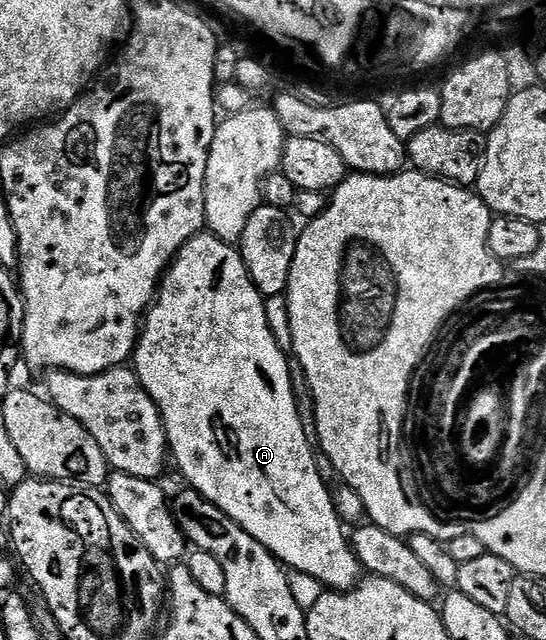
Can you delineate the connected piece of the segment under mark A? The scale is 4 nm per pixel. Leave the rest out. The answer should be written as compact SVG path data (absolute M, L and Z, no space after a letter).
M202 234L188 240L177 251L177 257L169 265L169 271L162 276L156 297L143 317L141 334L137 337L137 348L131 357L131 367L137 374L141 389L149 395L149 399L153 401L153 407L157 409L157 415L161 417L172 463L177 463L178 470L185 475L185 480L189 483L186 485L205 500L210 500L229 520L235 521L240 528L247 530L247 534L251 534L255 542L262 544L274 558L280 560L286 569L294 573L302 572L303 575L325 584L321 586L329 590L352 588L358 580L362 579L363 569L356 554L351 551L347 532L341 529L341 520L337 517L333 496L329 493L328 486L321 481L321 472L317 469L318 457L315 455L310 433L309 436L305 433L305 428L297 417L297 400L293 397L293 384L289 381L290 361L287 356L285 361L285 356L286 353L277 345L271 334L265 313L265 300L251 282L240 251L234 245L224 244L217 236Z

